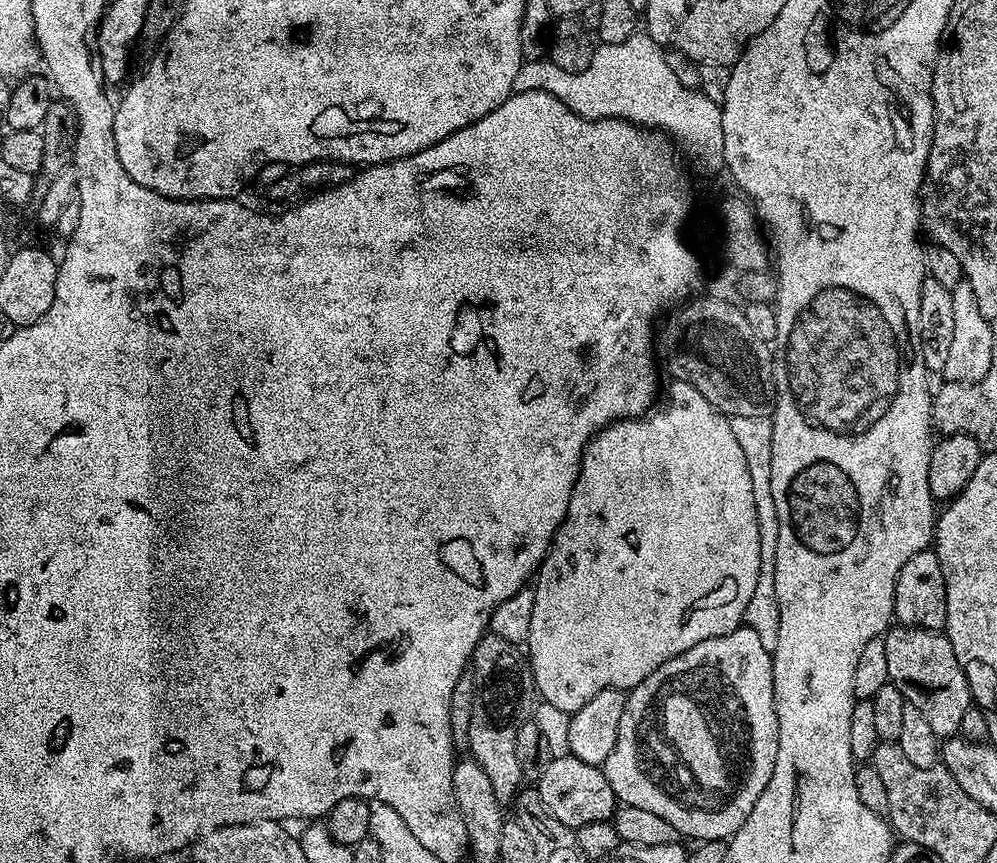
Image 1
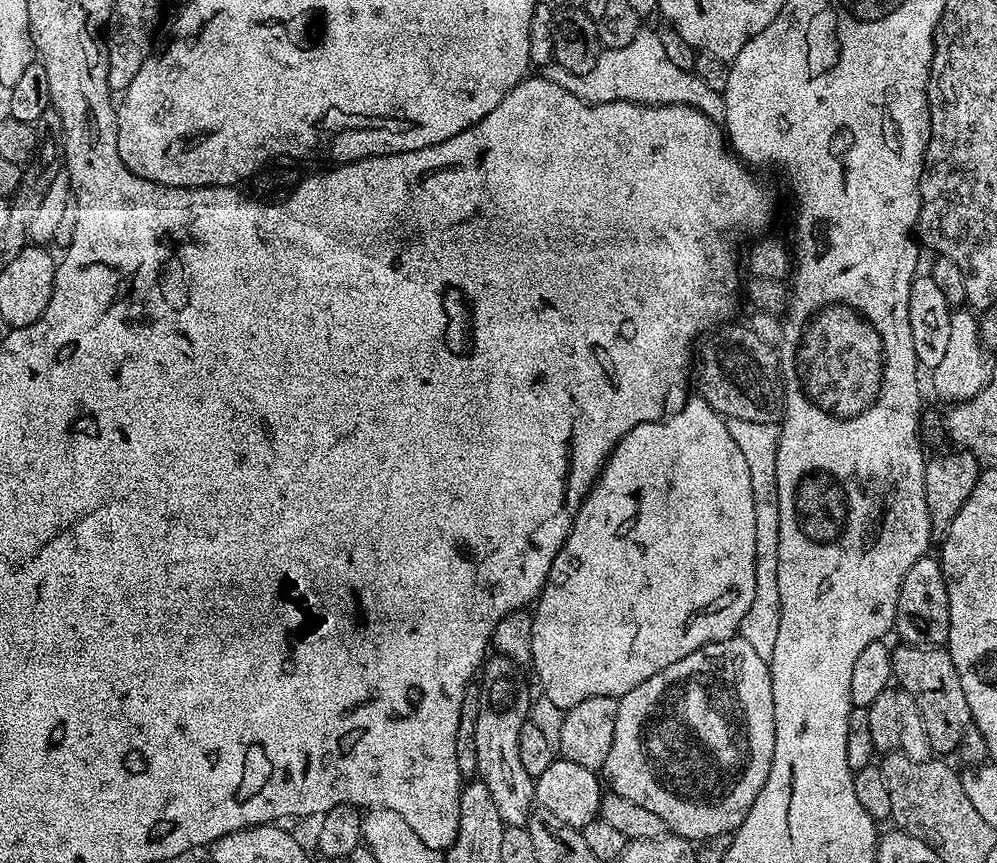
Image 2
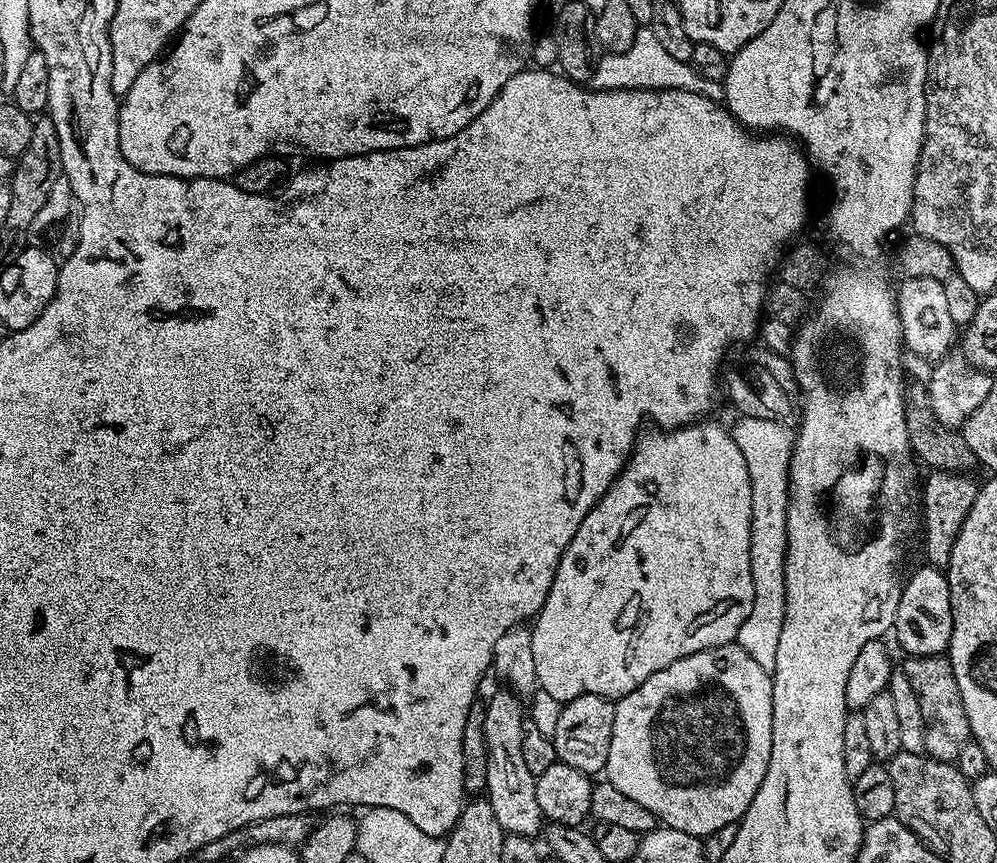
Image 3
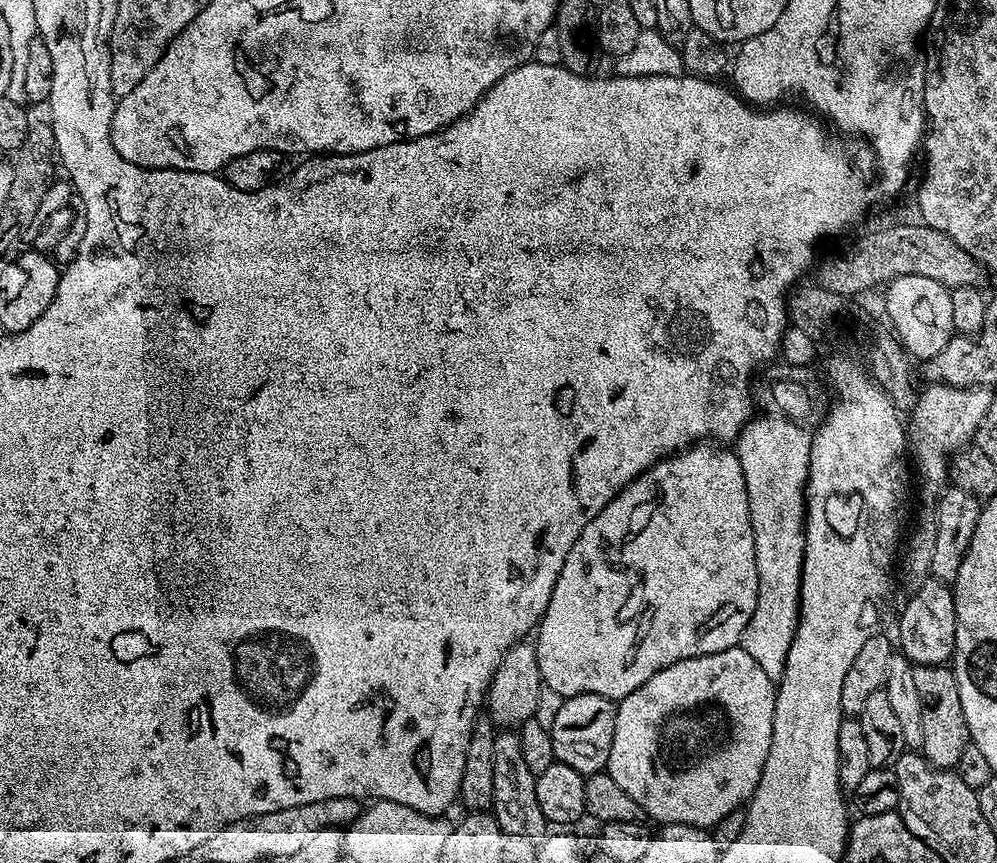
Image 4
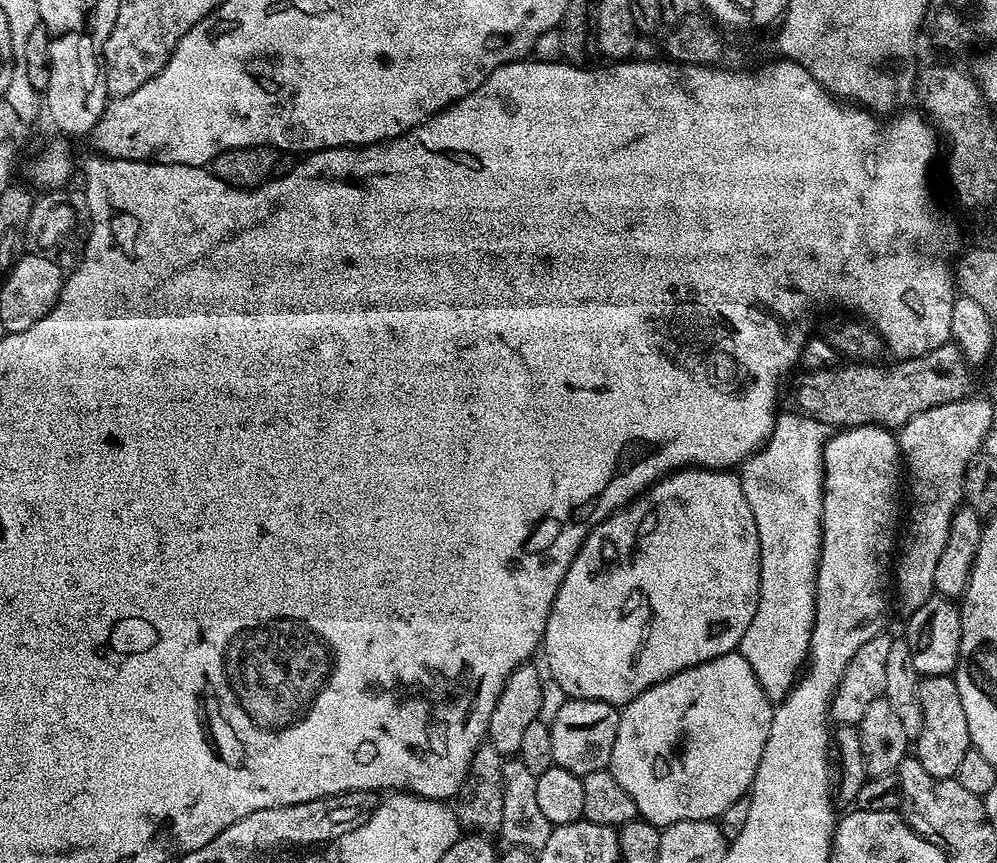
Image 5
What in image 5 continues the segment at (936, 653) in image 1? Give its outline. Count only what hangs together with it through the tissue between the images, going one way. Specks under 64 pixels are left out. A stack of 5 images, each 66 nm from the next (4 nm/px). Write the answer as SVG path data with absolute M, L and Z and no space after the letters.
M951 675L925 676L918 686L918 698L922 702L922 730L914 737L914 755L922 762L922 770L926 774L934 774L934 778L955 777L962 757L972 747L970 726L966 726L966 710L962 710L962 694L958 694L958 686Z

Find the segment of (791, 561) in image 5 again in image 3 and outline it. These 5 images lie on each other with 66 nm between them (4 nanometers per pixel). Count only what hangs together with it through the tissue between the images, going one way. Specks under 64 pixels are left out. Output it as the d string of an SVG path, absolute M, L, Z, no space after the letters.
M740 416L739 420L744 428L733 423L730 431L750 470L750 574L754 578L754 606L750 606L750 614L746 614L746 622L742 622L735 643L746 650L762 670L771 674L776 669L778 638L782 635L786 614L784 563L788 549L788 463L792 461L794 451L794 432L782 422L776 422L776 428L760 428L760 418Z

